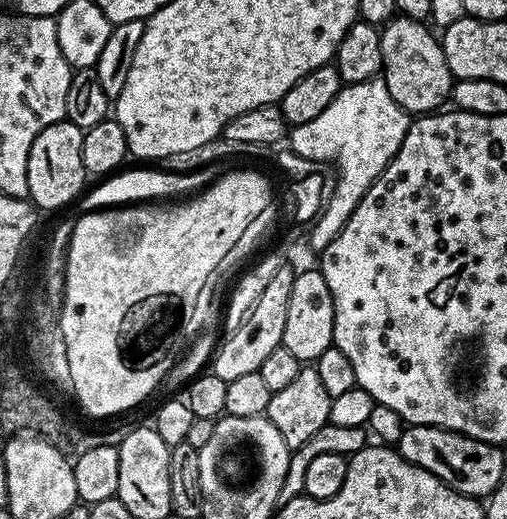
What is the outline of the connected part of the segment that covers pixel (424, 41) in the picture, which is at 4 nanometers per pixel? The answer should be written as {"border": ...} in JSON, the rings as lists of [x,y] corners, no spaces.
{"border":[[[393,17],[383,24],[380,40],[382,41],[382,82],[394,97],[394,101],[403,111],[419,117],[435,112],[445,106],[451,96],[454,82],[450,65],[446,65],[444,44],[419,19]]]}

